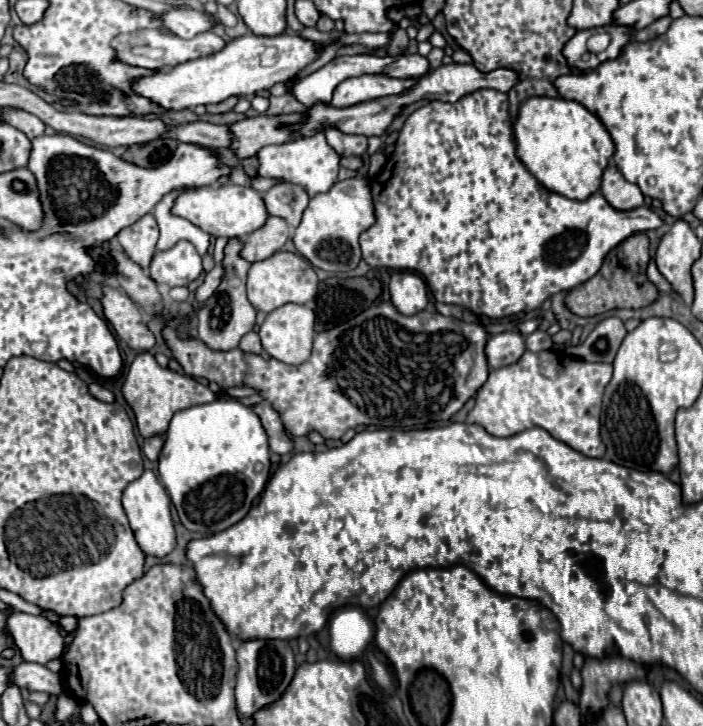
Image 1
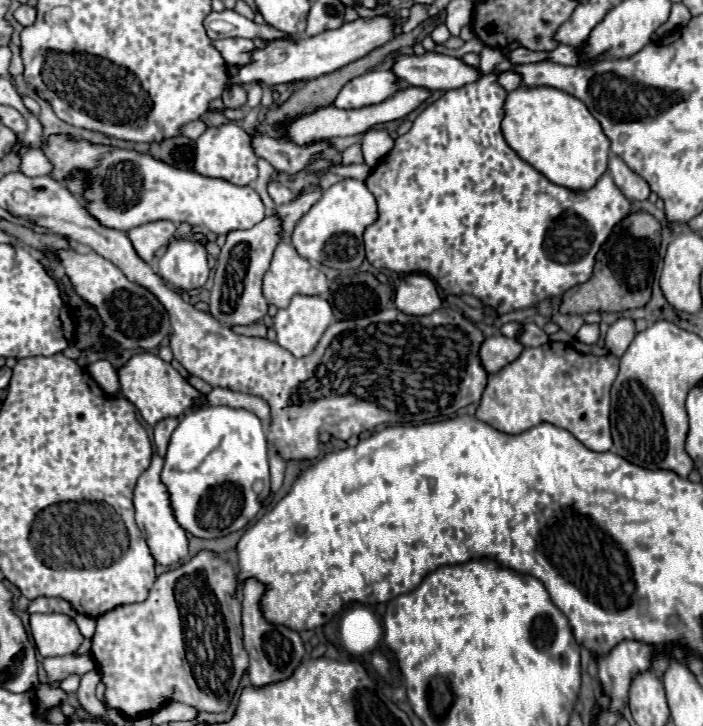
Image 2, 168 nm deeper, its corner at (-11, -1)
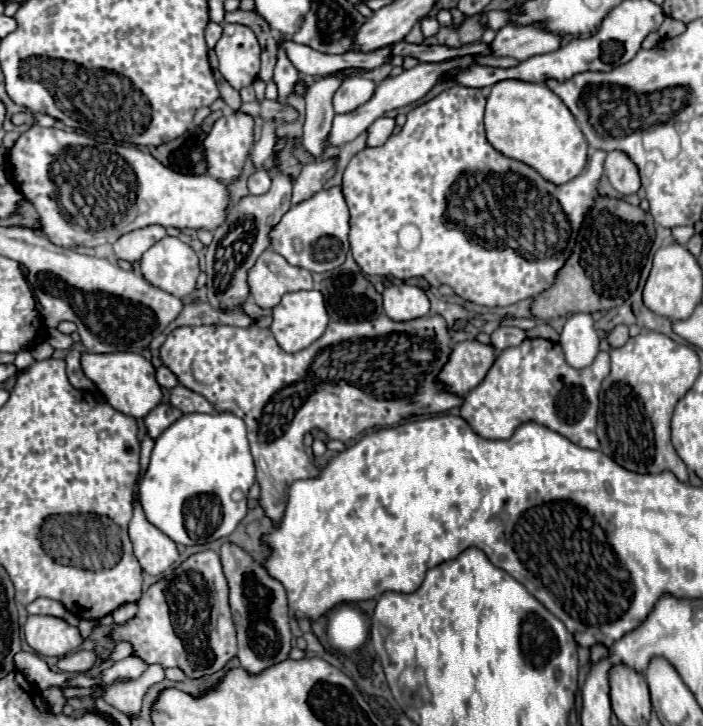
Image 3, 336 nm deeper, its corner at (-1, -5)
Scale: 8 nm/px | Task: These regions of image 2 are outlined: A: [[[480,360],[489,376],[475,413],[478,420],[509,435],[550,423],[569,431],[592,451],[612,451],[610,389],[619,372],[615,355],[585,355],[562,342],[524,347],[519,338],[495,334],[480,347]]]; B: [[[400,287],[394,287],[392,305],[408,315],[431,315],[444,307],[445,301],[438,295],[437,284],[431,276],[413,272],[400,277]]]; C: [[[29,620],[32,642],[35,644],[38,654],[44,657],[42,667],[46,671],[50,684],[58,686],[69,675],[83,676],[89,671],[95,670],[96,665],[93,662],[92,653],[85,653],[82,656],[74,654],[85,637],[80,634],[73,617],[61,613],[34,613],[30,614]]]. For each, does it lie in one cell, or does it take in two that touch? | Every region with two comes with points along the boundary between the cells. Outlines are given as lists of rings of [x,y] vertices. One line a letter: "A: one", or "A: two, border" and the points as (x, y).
A: two, border (525, 347), (513, 361), (489, 374)
B: one
C: two, border (73, 654), (58, 656), (44, 658)

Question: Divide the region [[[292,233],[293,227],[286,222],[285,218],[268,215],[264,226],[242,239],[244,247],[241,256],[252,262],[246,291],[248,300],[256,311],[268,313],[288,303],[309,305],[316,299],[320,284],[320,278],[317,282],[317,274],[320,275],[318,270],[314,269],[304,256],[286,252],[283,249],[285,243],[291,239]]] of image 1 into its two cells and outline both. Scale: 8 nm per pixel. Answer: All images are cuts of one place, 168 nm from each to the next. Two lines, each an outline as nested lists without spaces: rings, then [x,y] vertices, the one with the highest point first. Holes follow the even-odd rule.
[[[268,215],[264,226],[243,237],[244,247],[241,256],[252,263],[265,260],[282,250],[285,243],[291,239],[292,233],[293,227],[285,218]]]
[[[282,249],[265,260],[252,263],[246,283],[248,300],[256,311],[263,313],[288,303],[309,305],[318,294],[320,278],[317,282],[317,274],[320,275],[304,256]]]

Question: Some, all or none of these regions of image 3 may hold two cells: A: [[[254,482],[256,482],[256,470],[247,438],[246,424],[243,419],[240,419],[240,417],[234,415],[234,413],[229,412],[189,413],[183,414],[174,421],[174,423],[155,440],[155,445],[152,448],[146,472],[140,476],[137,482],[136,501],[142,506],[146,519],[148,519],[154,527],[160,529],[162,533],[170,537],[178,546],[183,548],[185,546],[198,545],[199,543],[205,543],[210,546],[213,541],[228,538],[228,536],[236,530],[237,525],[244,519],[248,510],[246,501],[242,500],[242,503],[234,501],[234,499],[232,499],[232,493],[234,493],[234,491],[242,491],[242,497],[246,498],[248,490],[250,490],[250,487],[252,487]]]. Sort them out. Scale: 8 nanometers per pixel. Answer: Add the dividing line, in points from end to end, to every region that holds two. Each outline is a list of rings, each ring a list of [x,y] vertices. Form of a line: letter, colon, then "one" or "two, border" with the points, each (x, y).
A: one

